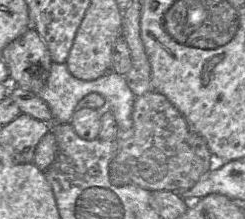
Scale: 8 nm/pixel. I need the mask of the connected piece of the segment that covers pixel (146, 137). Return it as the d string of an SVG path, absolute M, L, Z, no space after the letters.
M150 91L135 97L132 121L132 128L123 133L119 130L116 138L116 153L109 165L112 185L135 185L150 192L167 190L180 194L216 168L217 160L205 139L164 95Z

